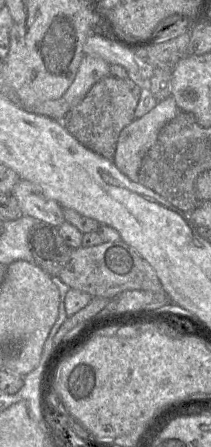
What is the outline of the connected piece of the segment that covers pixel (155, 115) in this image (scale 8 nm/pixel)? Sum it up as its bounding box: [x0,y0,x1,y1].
[113,96,179,182]

